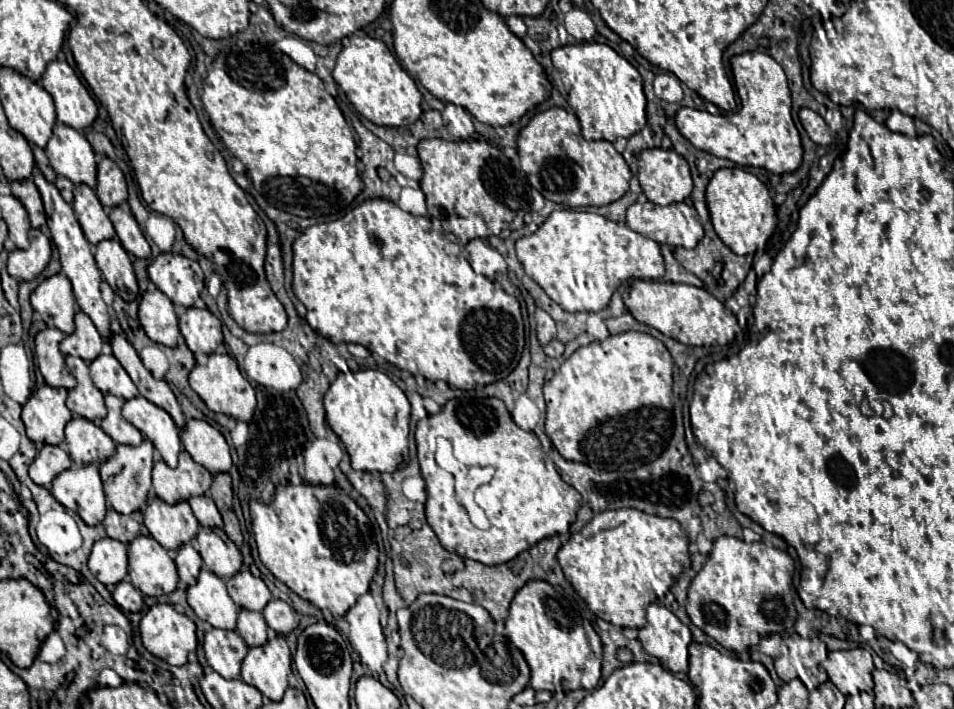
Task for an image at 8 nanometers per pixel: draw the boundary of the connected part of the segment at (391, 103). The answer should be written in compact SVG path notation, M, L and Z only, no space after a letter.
M351 35L349 47L345 47L337 57L333 79L345 91L353 107L375 125L403 127L415 123L423 113L423 95L417 89L417 83L405 73L405 69L381 39L373 39L369 35Z

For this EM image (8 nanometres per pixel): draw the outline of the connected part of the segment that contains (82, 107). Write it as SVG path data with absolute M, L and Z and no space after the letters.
M51 61L41 77L41 85L53 97L57 109L57 121L83 131L97 117L97 103L79 81L77 73L67 61Z

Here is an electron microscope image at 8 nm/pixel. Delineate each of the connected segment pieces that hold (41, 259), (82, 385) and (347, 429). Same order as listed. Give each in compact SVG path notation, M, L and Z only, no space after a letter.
M41 229L29 231L29 249L15 249L9 253L7 271L19 281L35 279L51 259L51 241Z
M67 355L65 361L71 375L77 379L77 385L69 391L67 407L71 409L73 415L79 415L91 421L101 419L107 413L107 409L103 403L103 393L91 381L87 363L81 357L71 357L71 355Z
M361 369L357 373L339 373L325 393L325 411L329 411L329 425L337 433L337 437L345 443L347 453L351 457L351 467L355 471L379 471L393 473L405 465L409 465L409 415L411 405L405 393L399 389L395 381L391 381L385 373L375 369Z

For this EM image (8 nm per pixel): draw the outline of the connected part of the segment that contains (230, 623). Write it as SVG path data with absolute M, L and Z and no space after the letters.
M201 567L195 585L187 587L187 603L199 619L209 621L219 629L235 629L239 607L233 603L225 589L225 581Z

